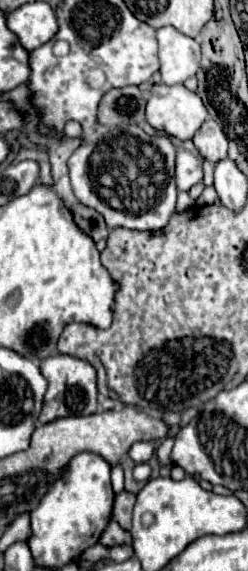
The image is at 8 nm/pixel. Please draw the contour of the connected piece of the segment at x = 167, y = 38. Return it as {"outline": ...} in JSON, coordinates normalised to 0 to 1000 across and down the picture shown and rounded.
{"outline":[[[661,46],[637,53],[637,102],[653,147],[742,147],[806,116],[806,77],[702,46]]]}

